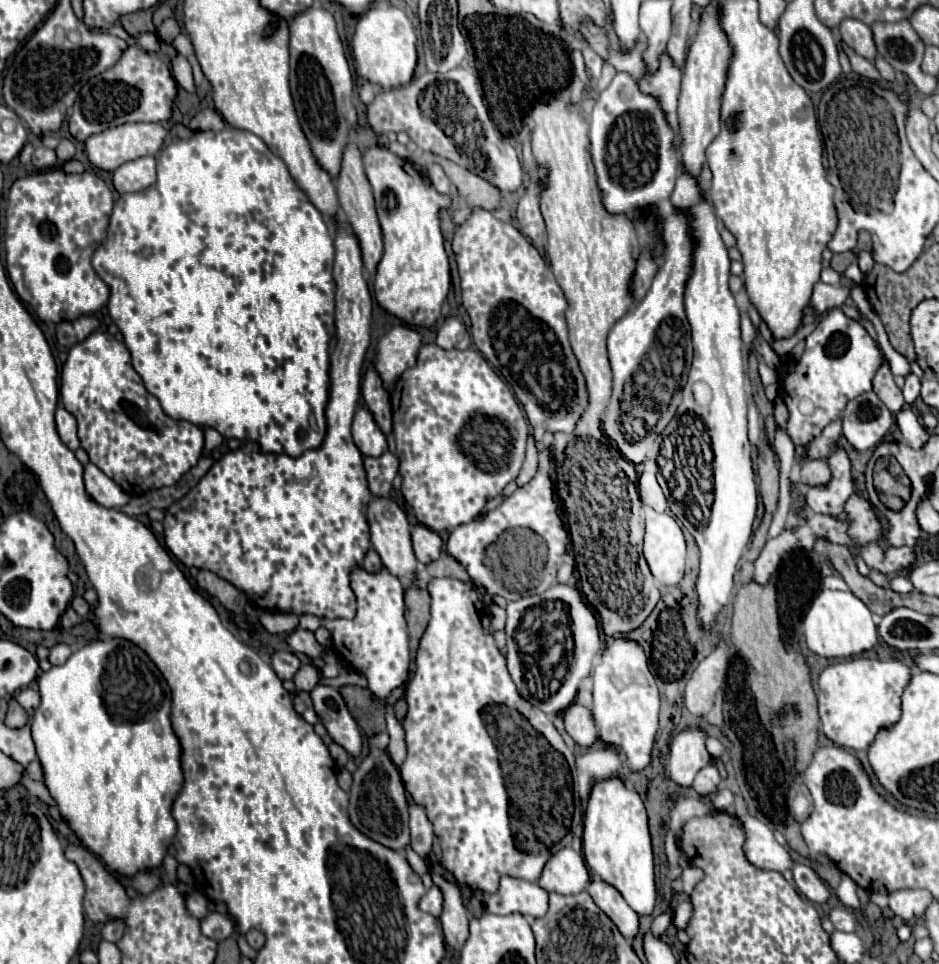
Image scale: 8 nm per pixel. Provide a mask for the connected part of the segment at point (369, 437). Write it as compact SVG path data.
M360 407L356 411L354 423L352 423L352 439L362 455L378 457L388 449L386 435L374 421L374 415L370 413L368 407Z

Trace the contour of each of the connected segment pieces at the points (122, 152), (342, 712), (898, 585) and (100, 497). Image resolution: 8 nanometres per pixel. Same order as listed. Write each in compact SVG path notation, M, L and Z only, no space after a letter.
M124 123L118 127L110 127L102 133L90 135L86 139L86 155L94 167L104 171L114 171L126 161L134 161L146 155L156 155L164 143L164 137L166 129L160 123Z
M316 685L310 691L310 697L314 701L314 711L326 727L328 735L352 757L358 757L362 751L362 733L352 713L348 711L340 689L330 685Z
M903 574L891 579L890 587L892 590L902 594L914 592L913 585L909 581L908 577Z
M88 463L84 467L84 483L86 483L92 499L96 499L96 503L100 503L104 507L122 509L130 501L130 495L118 483L114 483L110 477L106 477L104 471L100 471L94 463Z

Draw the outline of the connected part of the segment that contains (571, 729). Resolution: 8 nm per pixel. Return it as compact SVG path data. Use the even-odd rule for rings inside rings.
M572 703L564 713L564 729L566 733L582 747L590 747L596 739L598 739L598 731L596 725L590 717L590 711L578 703Z

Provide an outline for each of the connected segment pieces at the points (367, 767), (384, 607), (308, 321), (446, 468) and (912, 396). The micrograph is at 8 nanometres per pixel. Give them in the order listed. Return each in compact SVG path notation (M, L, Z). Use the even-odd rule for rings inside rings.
M376 733L368 737L368 755L362 759L358 769L354 771L354 781L350 787L350 805L348 815L352 825L366 835L368 839L394 849L402 851L410 845L410 831L408 831L408 803L406 791L400 779L396 765L388 757L388 733Z
M356 567L350 573L350 585L352 591L358 599L358 609L356 609L356 617L354 619L328 619L328 617L316 617L316 615L308 615L304 613L300 617L300 627L316 631L318 627L326 627L332 633L332 643L334 643L334 651L336 655L354 671L366 675L368 679L368 687L370 691L378 697L378 699L386 699L390 695L392 689L400 687L408 675L408 667L410 667L410 643L408 643L408 625L406 625L406 617L404 617L404 587L400 583L400 579L396 575L392 575L386 567L382 567L376 573L368 573L366 569Z
M226 127L224 131L196 131L190 139L174 139L158 155L156 183L138 193L122 193L114 203L106 239L96 249L92 265L110 287L108 311L124 335L124 343L132 355L132 367L144 379L148 393L160 401L168 417L186 419L198 427L212 427L224 437L258 443L262 453L300 457L304 451L322 445L330 395L328 343L335 334L334 245L322 213L296 185L286 163L274 155L260 137L250 131Z
M436 343L430 345L422 345L420 355L418 355L418 363L416 367L410 367L408 371L404 371L402 379L398 379L394 393L392 393L392 413L394 413L394 437L396 437L396 457L400 459L400 469L398 473L402 475L402 495L406 499L406 503L414 509L418 521L422 525L426 525L432 531L452 531L458 525L470 523L476 519L476 515L482 511L482 507L486 505L488 499L496 497L502 493L502 489L514 481L522 469L524 463L524 455L526 455L526 441L530 435L530 423L520 407L520 403L516 401L514 393L510 391L510 387L494 373L494 369L488 365L488 361L476 351L476 349L452 349L446 351L442 347L438 347Z
M914 373L906 377L906 385L904 385L902 393L904 393L904 401L908 405L912 405L920 397L920 379Z

